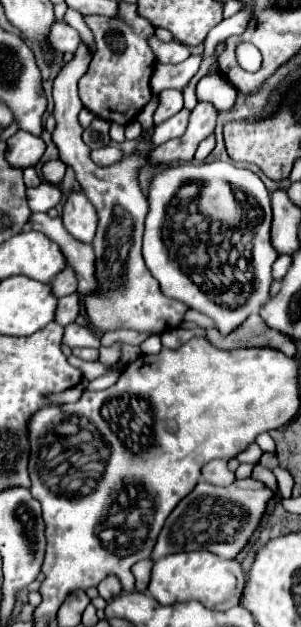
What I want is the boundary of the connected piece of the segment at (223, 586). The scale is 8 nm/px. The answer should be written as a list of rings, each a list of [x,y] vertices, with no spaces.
[[[194,551],[194,553],[176,553],[166,555],[154,563],[152,581],[148,585],[148,593],[162,605],[182,603],[196,599],[204,603],[204,607],[214,611],[226,611],[238,605],[238,599],[244,589],[244,571],[238,561],[226,561],[216,557],[208,551]]]

